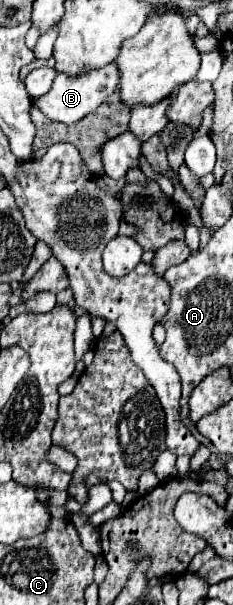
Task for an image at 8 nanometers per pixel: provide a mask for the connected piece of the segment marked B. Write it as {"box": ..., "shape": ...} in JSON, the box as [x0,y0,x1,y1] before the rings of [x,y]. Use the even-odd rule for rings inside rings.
{"box":[35,63,119,123],"shape":[[[109,63],[107,67],[101,69],[93,69],[81,77],[67,77],[67,75],[57,75],[53,81],[51,91],[47,91],[47,95],[39,97],[35,101],[35,105],[41,109],[43,115],[47,115],[51,121],[59,121],[59,123],[75,123],[79,119],[83,119],[87,113],[95,111],[119,85],[119,71],[115,63]]]}

